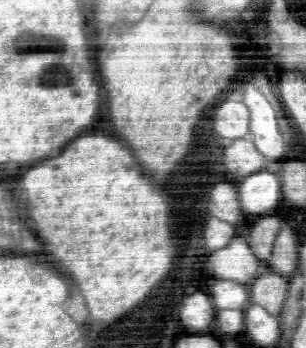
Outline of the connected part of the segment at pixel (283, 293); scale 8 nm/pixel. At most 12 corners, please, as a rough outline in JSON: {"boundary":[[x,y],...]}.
{"boundary":[[269,273],[251,287],[253,301],[279,315],[289,280]]}

